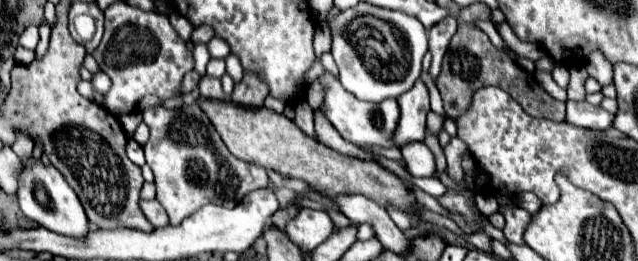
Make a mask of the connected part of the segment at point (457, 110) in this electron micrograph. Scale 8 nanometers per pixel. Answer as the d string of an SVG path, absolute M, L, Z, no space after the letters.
M462 25L456 35L450 41L450 47L444 55L444 63L442 63L442 73L436 79L436 87L442 95L444 101L444 111L448 113L450 119L458 119L462 113L466 113L466 109L470 107L472 95L480 89L480 87L500 87L506 93L510 93L510 97L514 97L522 109L532 115L532 117L544 117L550 121L564 121L566 117L566 103L560 103L556 99L552 99L534 79L532 73L524 71L522 67L518 67L510 57L506 57L504 51L496 49L488 35L476 27L470 25Z

